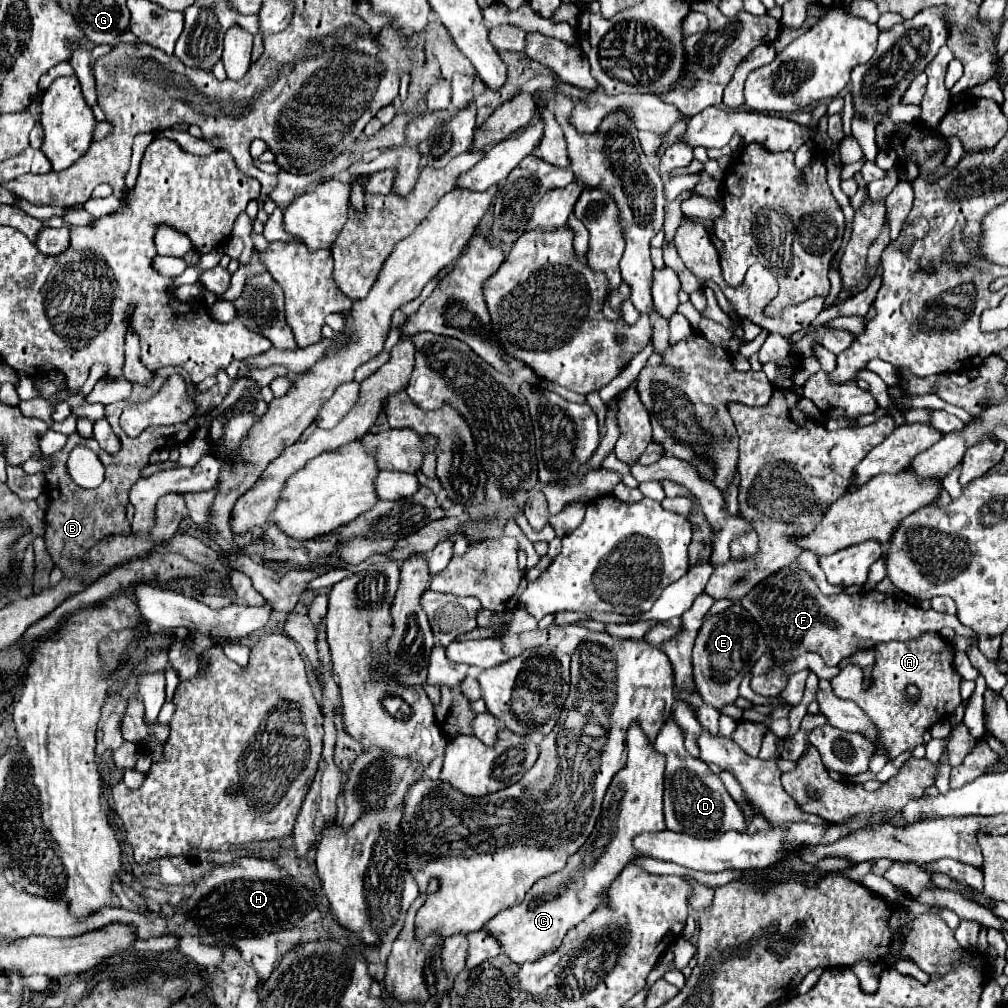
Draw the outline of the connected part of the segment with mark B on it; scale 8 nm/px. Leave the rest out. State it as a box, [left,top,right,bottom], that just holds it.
[34,402,198,576]

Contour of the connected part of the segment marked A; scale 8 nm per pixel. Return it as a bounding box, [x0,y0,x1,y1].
[832,632,962,758]

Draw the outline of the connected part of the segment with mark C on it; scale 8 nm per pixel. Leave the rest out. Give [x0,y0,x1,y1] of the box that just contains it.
[484,724,666,964]

